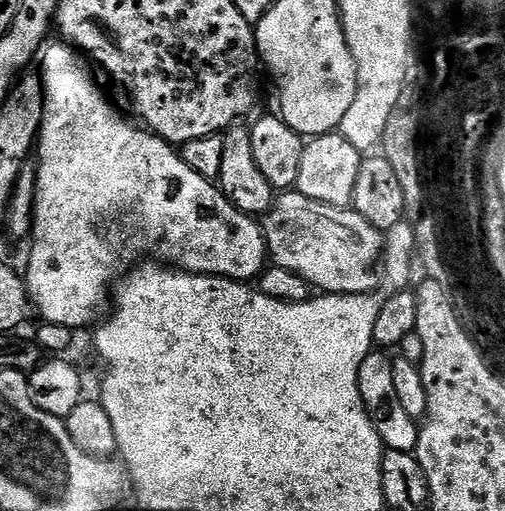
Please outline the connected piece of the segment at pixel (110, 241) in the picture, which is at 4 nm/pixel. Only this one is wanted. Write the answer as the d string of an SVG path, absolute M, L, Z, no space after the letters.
M64 41L56 42L50 42L44 48L39 59L45 111L41 114L41 130L37 132L35 140L37 194L34 197L33 209L31 234L33 244L29 247L29 268L24 268L23 271L25 288L29 291L32 310L36 314L38 311L42 315L40 318L51 325L67 325L74 329L80 329L80 327L87 326L88 323L94 322L93 324L96 324L98 322L97 310L100 309L101 302L105 298L105 302L110 298L111 284L122 274L121 267L132 268L134 264L146 257L156 257L158 260L168 261L174 268L189 271L192 275L219 275L238 281L256 280L265 270L269 259L269 246L265 244L265 235L261 231L260 222L254 216L245 215L237 207L233 207L229 198L221 192L220 186L214 180L199 177L199 173L195 173L195 169L191 169L191 165L187 165L187 161L181 159L178 148L174 144L159 138L144 126L138 125L136 122L133 124L131 120L124 119L109 104L108 97L97 88L97 83L93 80L92 73L89 72L90 64L70 44Z

